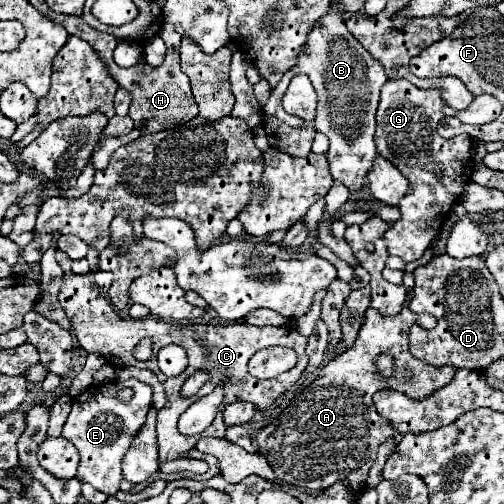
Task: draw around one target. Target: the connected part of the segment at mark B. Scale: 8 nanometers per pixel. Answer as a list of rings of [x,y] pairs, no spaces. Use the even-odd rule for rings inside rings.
[[[338,4],[330,6],[330,12],[316,24],[310,32],[306,50],[298,58],[298,66],[288,70],[280,80],[278,88],[270,94],[264,114],[280,118],[291,127],[300,127],[303,120],[290,116],[282,108],[282,96],[288,88],[288,82],[296,74],[306,74],[318,94],[318,116],[314,125],[318,132],[330,138],[330,149],[326,153],[330,174],[336,182],[342,182],[350,194],[358,194],[364,188],[364,180],[368,170],[372,168],[376,154],[374,144],[374,128],[376,128],[376,108],[378,108],[378,94],[386,82],[384,66],[370,56],[368,50],[348,32]]]

